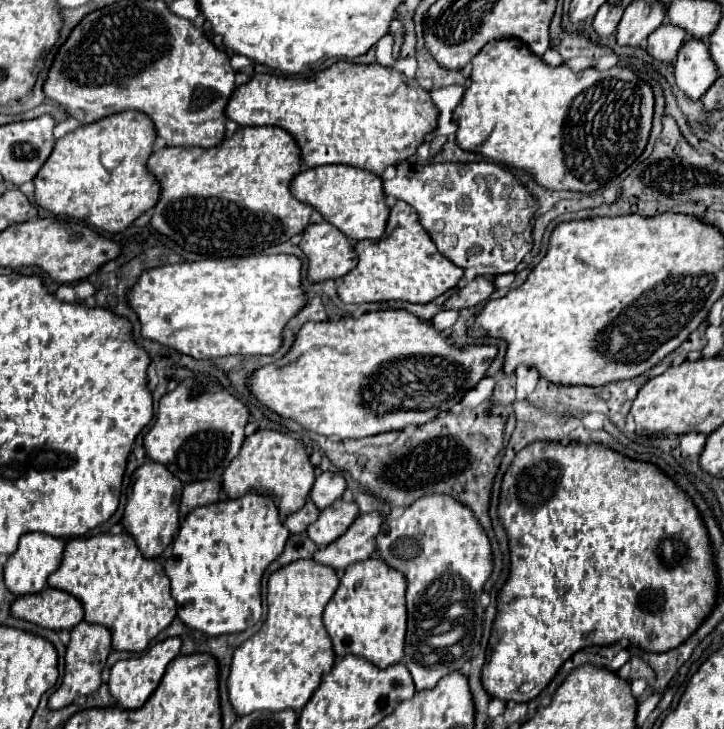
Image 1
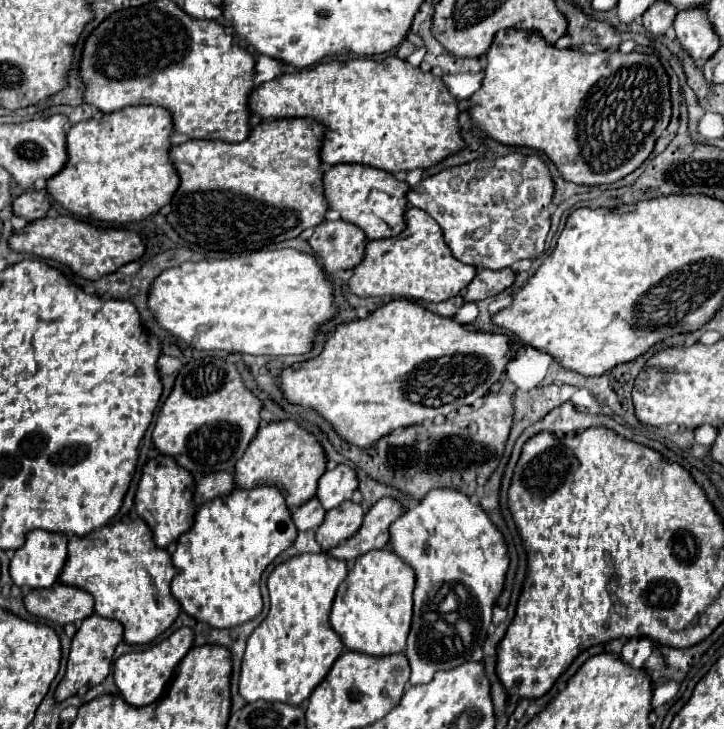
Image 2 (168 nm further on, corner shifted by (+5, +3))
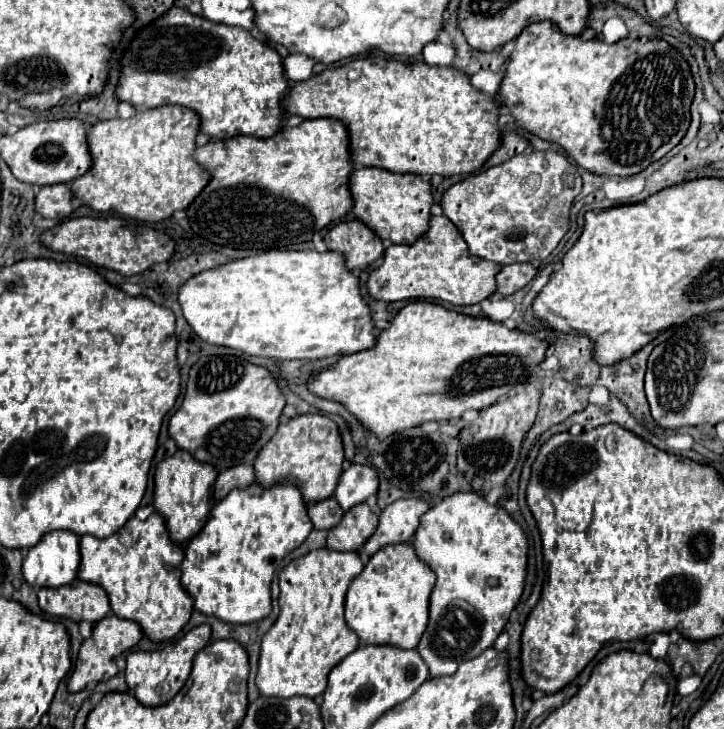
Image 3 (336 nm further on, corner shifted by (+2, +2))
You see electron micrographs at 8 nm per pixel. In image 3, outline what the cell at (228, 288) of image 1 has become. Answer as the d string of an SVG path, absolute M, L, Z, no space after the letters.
M270 249L254 257L224 263L182 283L178 289L178 303L184 319L204 343L238 349L246 355L272 359L322 359L370 349L376 341L370 309L360 297L358 277L344 267L342 255L334 251Z

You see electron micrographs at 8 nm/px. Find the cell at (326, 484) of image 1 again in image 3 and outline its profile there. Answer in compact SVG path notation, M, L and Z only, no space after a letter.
M350 465L348 469L342 471L334 499L338 505L348 511L358 503L364 503L370 495L376 495L378 491L378 475L372 467L366 465Z

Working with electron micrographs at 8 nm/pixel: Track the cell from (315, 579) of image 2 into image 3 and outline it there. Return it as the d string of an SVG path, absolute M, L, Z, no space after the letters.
M318 549L300 559L290 561L280 571L278 575L280 615L260 643L260 661L258 661L258 675L256 675L256 687L260 695L282 697L282 699L304 695L314 699L324 693L326 679L332 667L338 665L346 655L350 655L358 647L358 637L344 623L344 597L346 597L348 585L362 573L362 567L364 565L356 553Z

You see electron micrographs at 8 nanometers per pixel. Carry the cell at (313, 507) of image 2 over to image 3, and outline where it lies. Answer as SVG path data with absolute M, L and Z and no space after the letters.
M328 497L308 507L308 517L316 529L332 529L334 525L340 523L342 515L344 511L340 509L340 505L336 505L334 497Z

